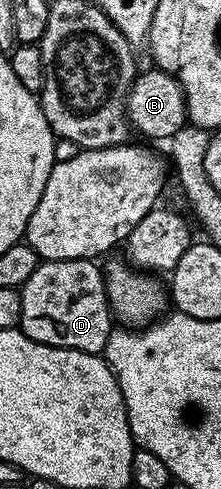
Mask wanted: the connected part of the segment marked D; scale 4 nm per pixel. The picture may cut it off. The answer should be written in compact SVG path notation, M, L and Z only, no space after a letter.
M91 258L38 261L35 272L31 272L25 285L20 287L23 312L19 328L22 332L39 344L100 355L107 344L109 333L115 329L115 318L105 291L105 275L102 267L97 265Z

